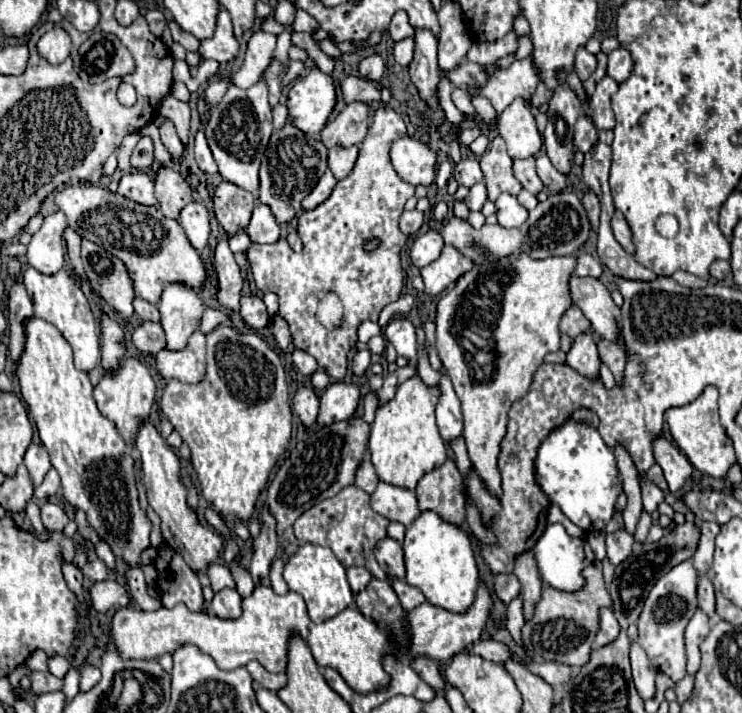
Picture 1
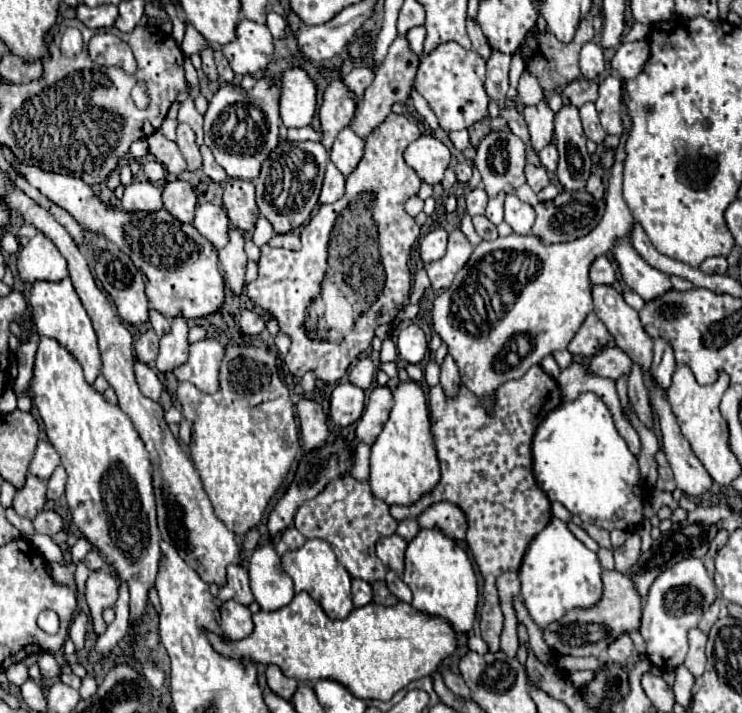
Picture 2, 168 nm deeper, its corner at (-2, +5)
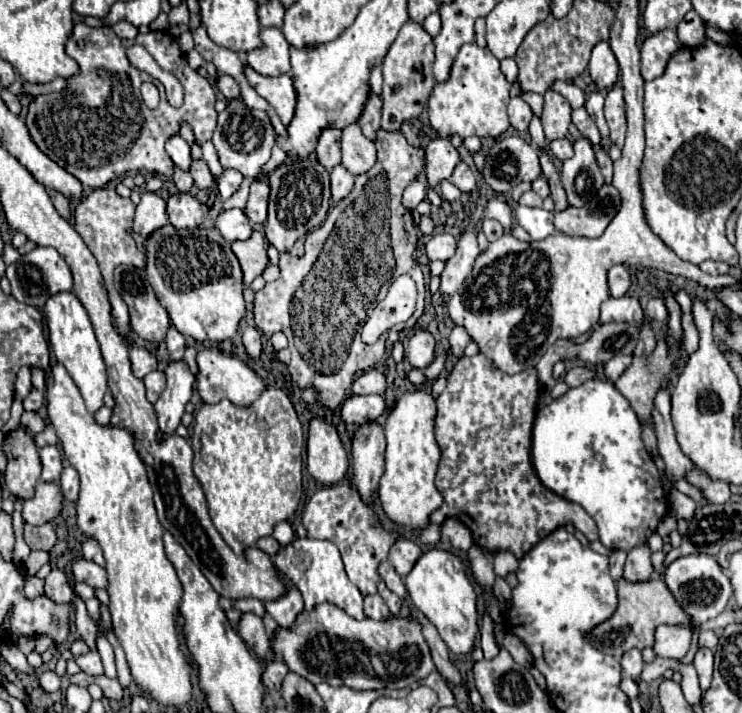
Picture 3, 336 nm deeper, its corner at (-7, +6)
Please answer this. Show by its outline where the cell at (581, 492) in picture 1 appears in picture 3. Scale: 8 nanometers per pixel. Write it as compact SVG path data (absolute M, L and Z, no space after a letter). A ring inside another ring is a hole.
M590 379L538 411L532 431L532 461L540 481L550 491L584 507L596 521L600 541L608 549L630 551L632 547L646 543L668 511L660 473L640 439L640 419L628 399L608 381Z

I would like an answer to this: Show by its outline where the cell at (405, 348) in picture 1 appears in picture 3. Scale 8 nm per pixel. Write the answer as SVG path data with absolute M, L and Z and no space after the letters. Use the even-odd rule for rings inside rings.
M418 329L408 341L406 357L414 367L426 367L434 359L434 347L436 347L436 341L432 333L426 329Z

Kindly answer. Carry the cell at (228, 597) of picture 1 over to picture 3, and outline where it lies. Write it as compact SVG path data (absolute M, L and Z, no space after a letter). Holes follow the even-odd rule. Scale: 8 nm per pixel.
M242 613L238 621L238 633L248 649L260 659L274 659L274 653L270 651L270 639L260 617L256 617L254 613Z

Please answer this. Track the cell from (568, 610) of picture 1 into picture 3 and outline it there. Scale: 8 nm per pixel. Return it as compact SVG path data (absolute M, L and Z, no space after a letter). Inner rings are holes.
M622 577L616 581L616 589L618 589L616 613L608 621L596 625L588 633L588 643L606 655L620 659L632 647L636 647L636 649L652 647L654 629L662 623L688 623L688 615L676 605L676 601L674 601L672 593L668 591L668 587L664 585L664 581L648 579L648 581L632 583Z

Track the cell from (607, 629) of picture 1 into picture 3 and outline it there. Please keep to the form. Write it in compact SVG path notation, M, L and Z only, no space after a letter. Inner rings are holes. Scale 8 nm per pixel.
M630 649L628 653L624 653L624 657L620 659L620 665L622 665L622 673L626 677L632 677L636 679L642 671L642 653L638 649Z

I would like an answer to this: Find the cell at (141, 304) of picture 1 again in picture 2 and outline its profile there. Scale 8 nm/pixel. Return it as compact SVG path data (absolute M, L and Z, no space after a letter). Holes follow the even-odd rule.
M151 310L149 324L151 324L151 328L155 330L157 336L163 336L163 334L167 334L171 330L171 324L167 322L167 318L163 318L163 314L159 314L157 310Z

